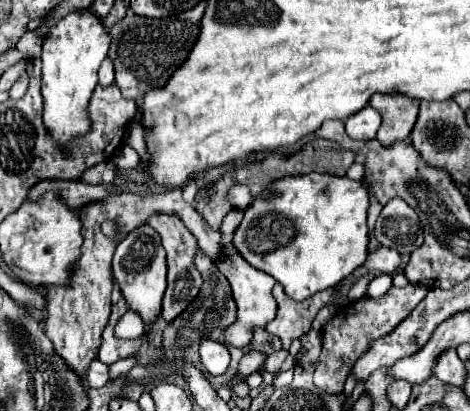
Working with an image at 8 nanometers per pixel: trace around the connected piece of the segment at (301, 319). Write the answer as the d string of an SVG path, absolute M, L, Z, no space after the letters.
M277 283L273 287L273 297L277 301L277 317L265 329L281 337L283 349L289 349L293 339L299 339L311 329L315 313L325 305L333 303L335 293L337 293L337 287L331 287L331 289L325 289L323 293L315 293L307 301L297 303L297 301L291 301L285 295L283 287Z

